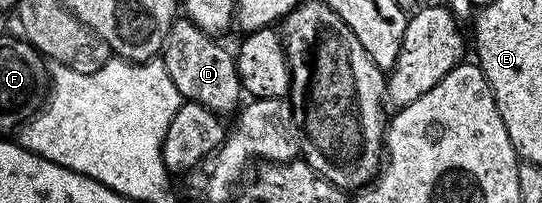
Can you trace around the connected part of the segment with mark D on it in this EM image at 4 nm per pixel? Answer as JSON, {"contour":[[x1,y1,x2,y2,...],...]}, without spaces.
{"contour":[[178,18,173,21,165,39,163,63,167,74,171,74,171,82,175,82,179,94,186,101,201,103,216,114,233,114,242,107,243,89,239,82,234,53,230,49,228,52,221,42,199,30,199,26,195,26,189,19]]}

